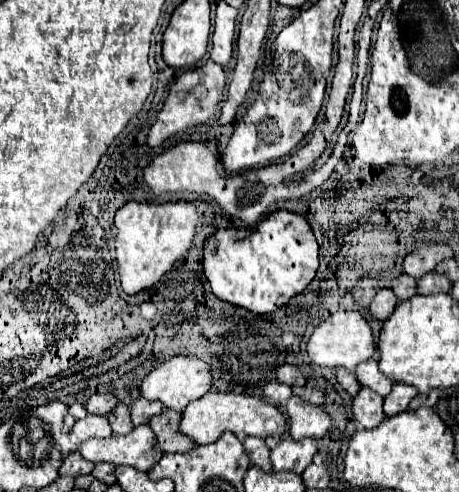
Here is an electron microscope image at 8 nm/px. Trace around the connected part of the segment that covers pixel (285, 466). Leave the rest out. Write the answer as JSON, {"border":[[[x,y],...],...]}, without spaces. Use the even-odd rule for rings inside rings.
{"border":[[[283,438],[273,450],[271,450],[271,462],[273,470],[291,470],[297,474],[303,474],[303,470],[311,464],[313,456],[317,454],[317,440],[315,438]]]}

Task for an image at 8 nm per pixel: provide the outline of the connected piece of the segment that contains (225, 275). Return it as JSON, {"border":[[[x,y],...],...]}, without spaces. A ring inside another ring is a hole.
{"border":[[[277,210],[269,214],[255,230],[217,230],[205,246],[205,276],[213,294],[233,306],[273,312],[301,294],[315,278],[319,266],[319,246],[311,226],[299,214]],[[211,240],[217,242],[215,252]]]}

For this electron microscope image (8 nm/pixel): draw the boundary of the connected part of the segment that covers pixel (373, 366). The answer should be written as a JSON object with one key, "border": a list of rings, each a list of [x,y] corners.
{"border":[[[367,360],[367,362],[359,364],[357,370],[355,370],[355,374],[357,374],[357,380],[359,380],[363,386],[375,390],[375,392],[381,394],[381,396],[387,396],[387,394],[391,392],[391,388],[393,388],[393,380],[391,380],[389,376],[385,376],[385,374],[377,368],[377,360]]]}

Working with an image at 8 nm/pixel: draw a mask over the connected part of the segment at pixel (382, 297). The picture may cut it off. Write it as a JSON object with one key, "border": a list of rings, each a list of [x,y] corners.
{"border":[[[389,288],[379,290],[377,296],[375,296],[375,300],[373,300],[373,304],[371,304],[371,314],[377,320],[383,322],[383,320],[387,320],[393,314],[393,310],[397,308],[397,304],[399,304],[399,298],[395,296],[393,290],[389,290]]]}

